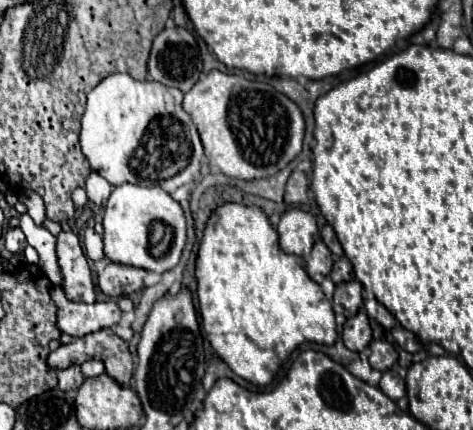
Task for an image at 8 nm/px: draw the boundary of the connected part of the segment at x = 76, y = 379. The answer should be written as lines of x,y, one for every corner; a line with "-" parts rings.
72,365
64,371
58,371
58,389
60,391
70,391
70,389
78,389
84,381
84,375
80,371
80,365

